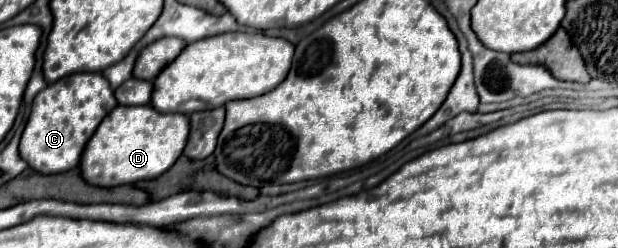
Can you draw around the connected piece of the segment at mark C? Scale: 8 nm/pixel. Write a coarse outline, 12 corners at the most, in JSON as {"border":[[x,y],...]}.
{"border":[[101,73],[47,85],[19,143],[43,175],[79,167],[115,105]]}

